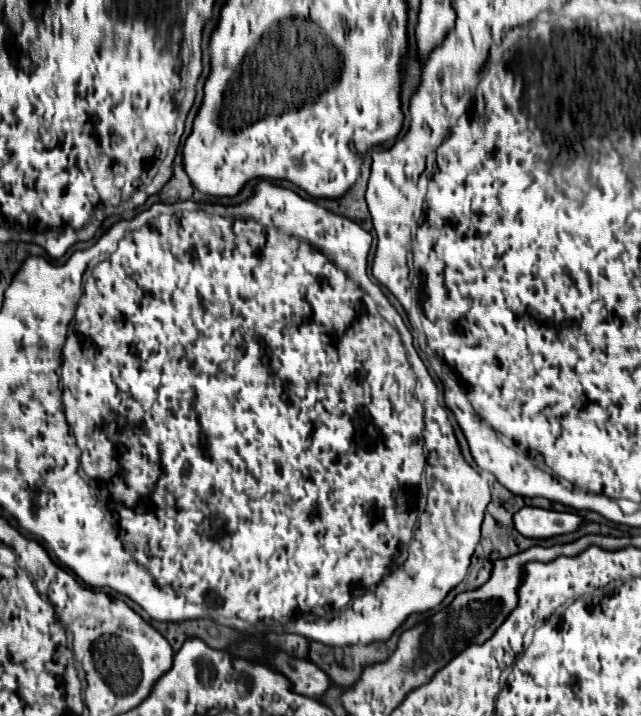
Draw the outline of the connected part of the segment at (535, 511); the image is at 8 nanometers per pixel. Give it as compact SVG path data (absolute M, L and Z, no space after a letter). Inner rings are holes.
M521 508L513 514L515 530L527 538L551 538L577 530L583 518L571 512L555 512L543 508Z

